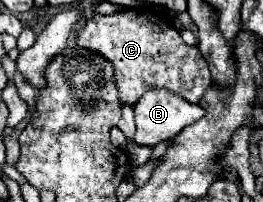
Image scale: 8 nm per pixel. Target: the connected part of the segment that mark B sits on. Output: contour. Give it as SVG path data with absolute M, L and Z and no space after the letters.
M148 91L148 93L144 93L142 99L134 105L134 113L136 113L134 143L136 145L148 145L148 147L154 147L156 143L162 143L162 141L176 137L186 125L192 125L194 121L198 121L200 117L206 115L206 111L200 105L192 105L192 103L184 101L182 97L170 93L170 91Z

